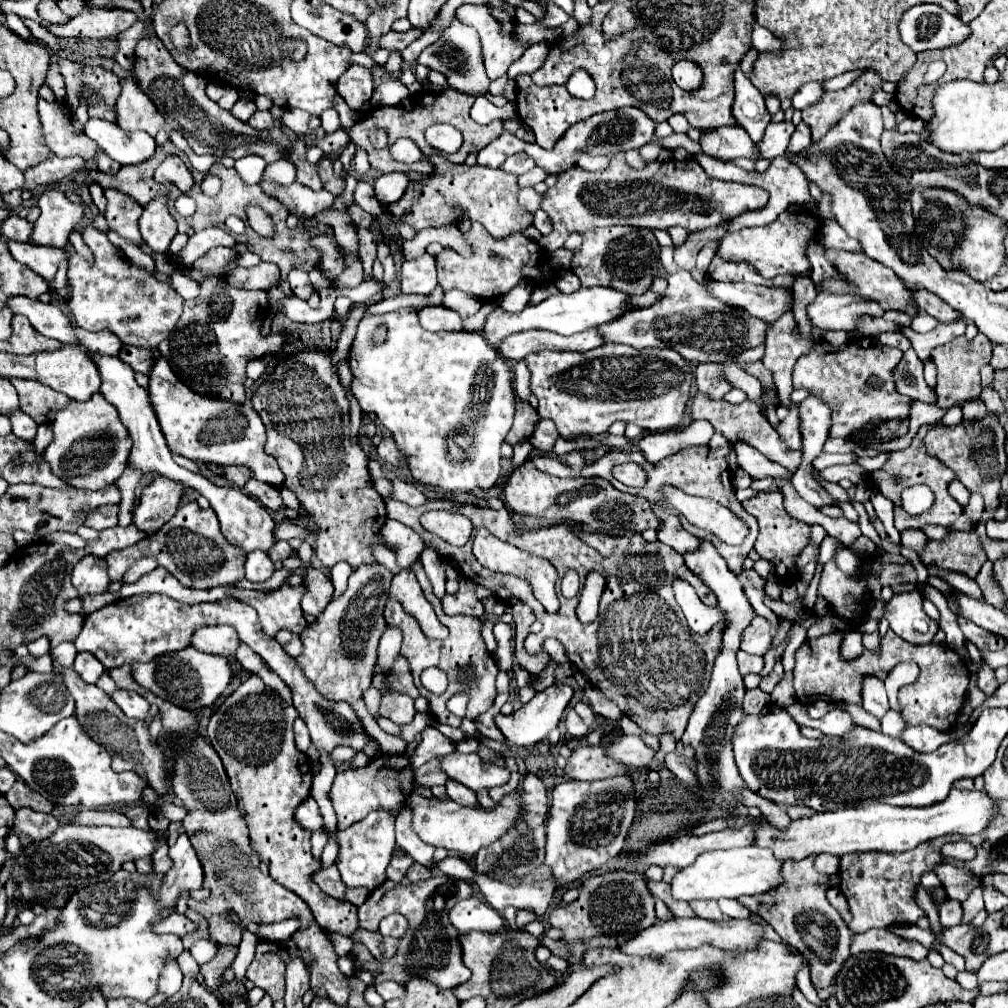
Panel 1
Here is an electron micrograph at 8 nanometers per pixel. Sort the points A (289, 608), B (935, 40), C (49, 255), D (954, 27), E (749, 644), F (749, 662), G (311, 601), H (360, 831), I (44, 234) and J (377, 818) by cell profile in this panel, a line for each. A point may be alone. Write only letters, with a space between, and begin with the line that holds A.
A
B D
C
E
F
G
H J
I

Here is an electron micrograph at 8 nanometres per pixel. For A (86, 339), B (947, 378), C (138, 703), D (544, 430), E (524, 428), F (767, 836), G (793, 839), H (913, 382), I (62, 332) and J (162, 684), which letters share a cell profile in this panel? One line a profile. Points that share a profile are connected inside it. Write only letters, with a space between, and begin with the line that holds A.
A
B
C
D
E
F G
H
I
J

